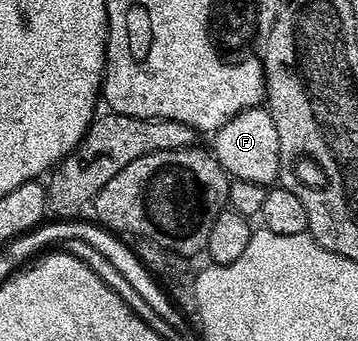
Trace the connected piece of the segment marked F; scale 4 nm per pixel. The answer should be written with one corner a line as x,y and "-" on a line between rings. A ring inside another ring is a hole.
257,107
242,111
211,134
210,141
212,141
212,145
210,144
212,156
224,168
229,178
258,183
265,187
271,186
279,178
278,127
274,127
274,119
269,115
267,108

